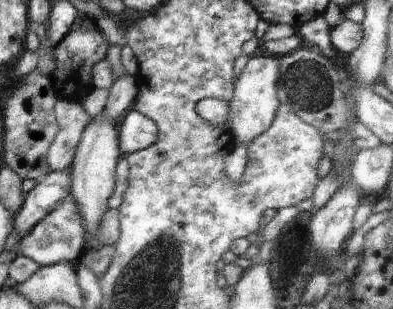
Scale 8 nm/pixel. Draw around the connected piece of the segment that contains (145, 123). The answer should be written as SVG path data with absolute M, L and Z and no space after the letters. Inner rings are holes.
M132 110L124 118L120 131L120 152L126 156L149 148L157 142L158 128L153 119Z

